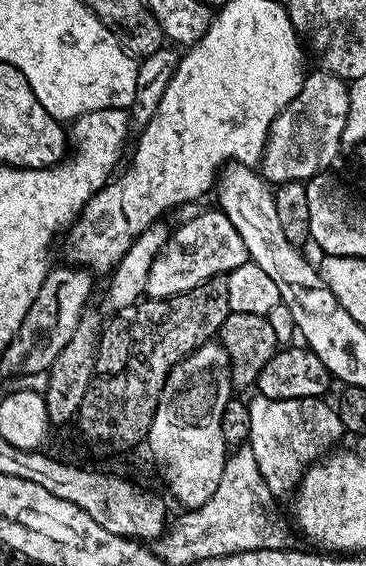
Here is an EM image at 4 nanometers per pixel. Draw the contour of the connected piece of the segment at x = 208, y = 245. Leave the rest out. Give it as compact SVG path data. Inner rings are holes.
M218 211L199 213L191 217L179 230L167 238L163 250L155 256L155 262L149 267L146 296L151 299L172 297L189 291L211 277L222 277L232 273L237 267L248 264L248 242L237 235L237 227L229 223L227 216Z

